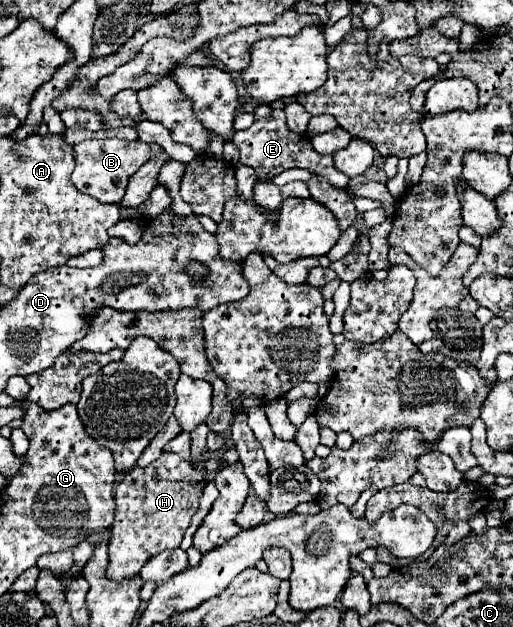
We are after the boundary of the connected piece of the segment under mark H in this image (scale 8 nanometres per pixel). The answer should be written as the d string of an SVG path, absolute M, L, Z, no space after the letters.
M163 453L149 467L133 467L123 475L121 485L115 485L115 521L111 527L109 567L111 581L123 581L137 575L141 567L165 549L179 547L193 513L199 507L199 497L207 485L207 477L191 463L173 453Z

